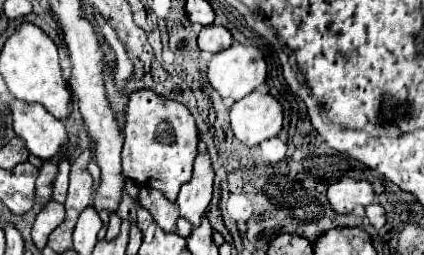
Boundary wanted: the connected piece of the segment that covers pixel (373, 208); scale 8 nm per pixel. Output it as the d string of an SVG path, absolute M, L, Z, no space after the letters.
M369 204L365 208L365 212L367 212L367 218L371 220L373 228L381 230L385 226L385 208L381 204Z

